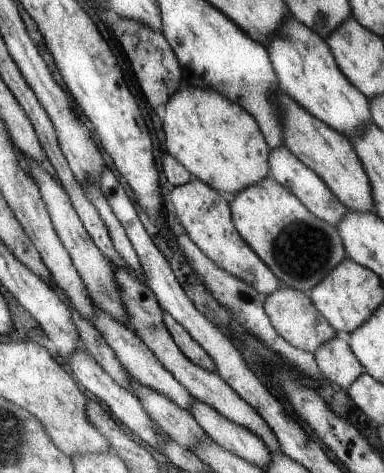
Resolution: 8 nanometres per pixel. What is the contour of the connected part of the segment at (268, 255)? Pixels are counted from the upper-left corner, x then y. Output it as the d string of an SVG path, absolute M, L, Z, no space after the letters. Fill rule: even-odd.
M272 176L236 193L231 209L243 239L286 287L309 293L346 257L339 229L317 217Z

